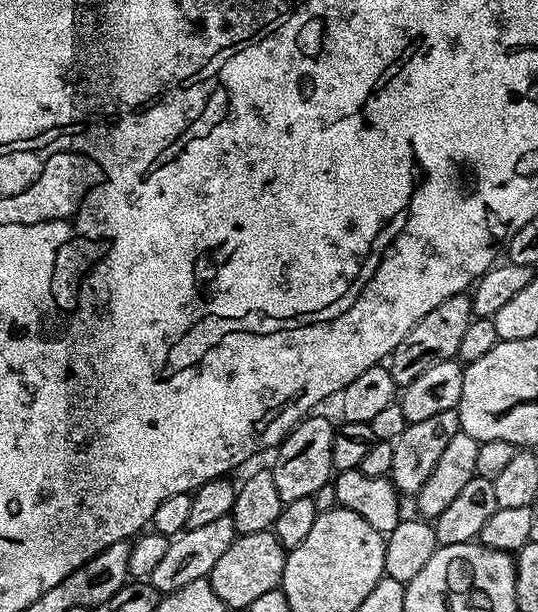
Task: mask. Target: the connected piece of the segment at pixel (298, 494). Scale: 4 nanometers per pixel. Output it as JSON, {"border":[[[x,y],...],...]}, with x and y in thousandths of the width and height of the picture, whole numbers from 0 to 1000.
{"border":[[[576,678],[561,686],[513,735],[515,747],[504,765],[524,824],[580,812],[593,796],[610,791],[617,781],[621,765],[615,730],[621,729],[623,694],[608,683],[589,680]]]}

